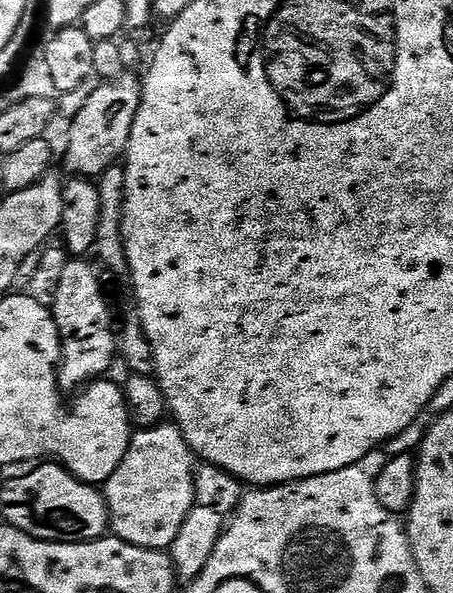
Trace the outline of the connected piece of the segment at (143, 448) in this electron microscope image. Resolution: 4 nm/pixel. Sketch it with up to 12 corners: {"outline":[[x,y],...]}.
{"outline":[[178,426],[136,429],[105,484],[110,533],[170,551],[195,502]]}

